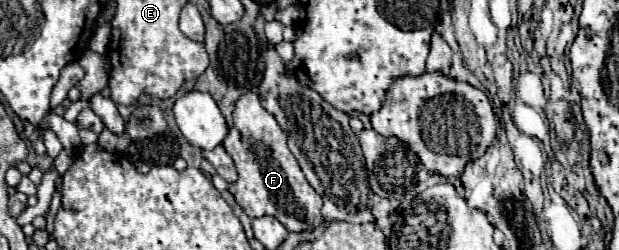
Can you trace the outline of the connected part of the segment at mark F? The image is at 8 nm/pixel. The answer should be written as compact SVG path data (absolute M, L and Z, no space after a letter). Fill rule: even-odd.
M247 92L237 100L233 112L233 128L223 142L223 148L233 158L239 180L235 188L229 186L229 192L235 196L237 204L249 218L275 216L289 232L311 230L321 222L321 196L309 186L305 174L301 172L295 156L287 146L285 132L277 126L273 114L269 114L261 104L255 92Z

